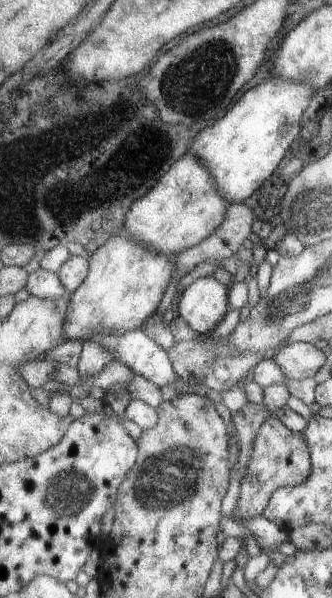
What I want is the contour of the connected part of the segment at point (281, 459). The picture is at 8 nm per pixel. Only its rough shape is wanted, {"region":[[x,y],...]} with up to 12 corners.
{"region":[[271,415],[231,517],[260,516],[280,487],[311,475],[303,432]]}

